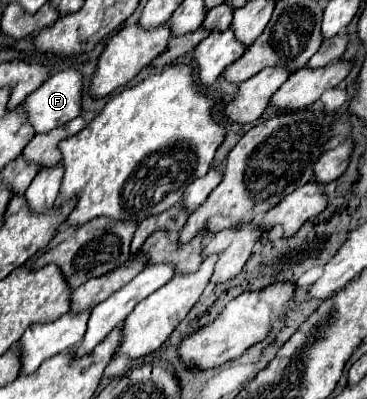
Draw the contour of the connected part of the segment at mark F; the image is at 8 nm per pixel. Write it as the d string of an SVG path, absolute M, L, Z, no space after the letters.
M75 68L61 70L25 100L25 112L35 132L49 132L81 112L83 76Z

